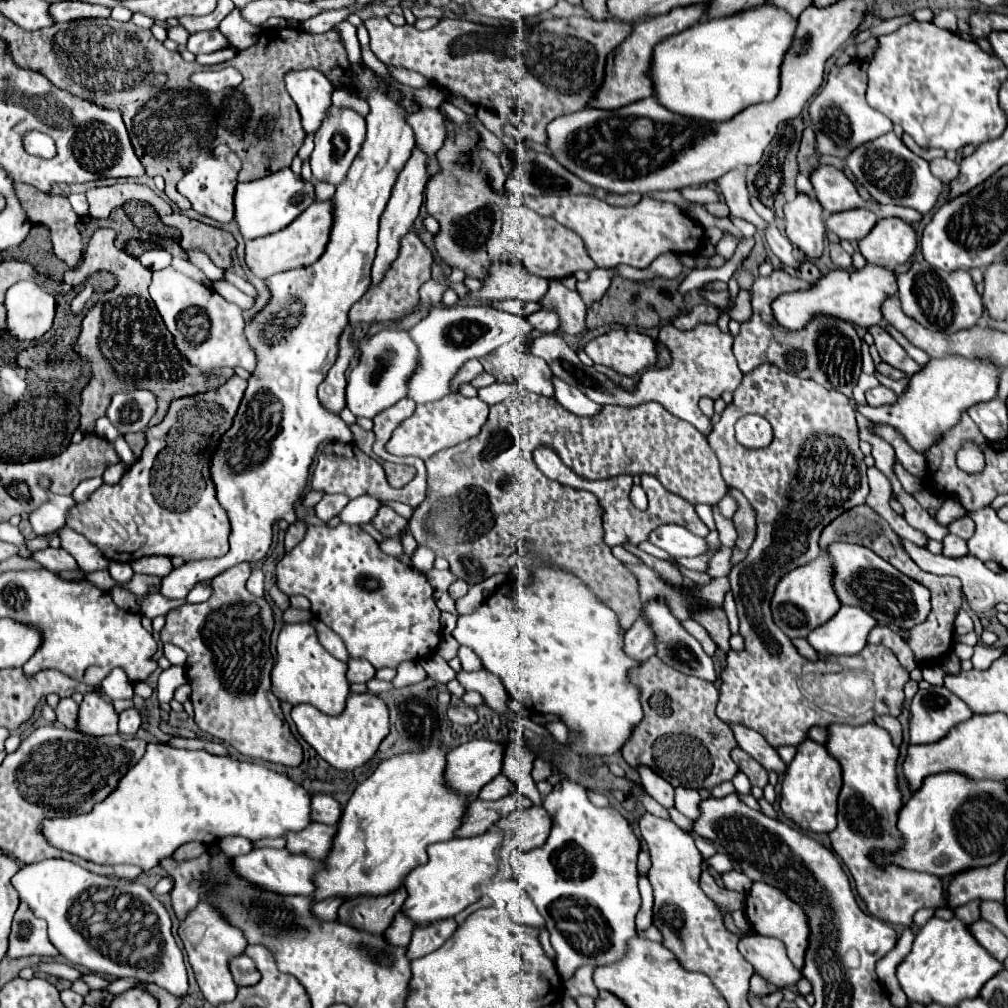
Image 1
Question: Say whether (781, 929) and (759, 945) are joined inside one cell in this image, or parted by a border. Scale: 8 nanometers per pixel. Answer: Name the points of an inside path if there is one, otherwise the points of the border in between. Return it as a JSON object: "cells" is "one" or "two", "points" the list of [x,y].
{"cells":"two","points":[[754,932],[768,937],[776,937],[776,939],[782,941],[786,946],[790,961],[796,969],[801,970]]}

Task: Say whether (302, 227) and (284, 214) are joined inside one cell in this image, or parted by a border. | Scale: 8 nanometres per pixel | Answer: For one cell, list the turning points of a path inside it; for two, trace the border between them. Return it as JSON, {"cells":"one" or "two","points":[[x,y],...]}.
{"cells":"two","points":[[246,240],[265,237],[266,235],[276,233],[276,231],[281,231],[284,227],[290,226],[294,219],[297,219],[317,200]]}

